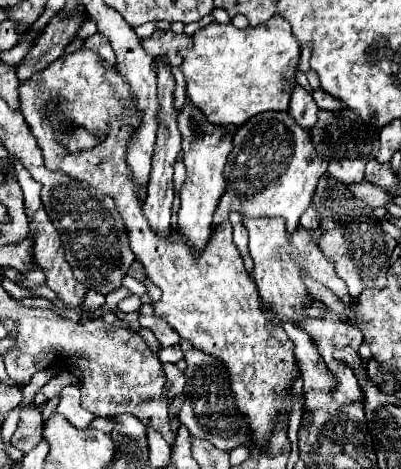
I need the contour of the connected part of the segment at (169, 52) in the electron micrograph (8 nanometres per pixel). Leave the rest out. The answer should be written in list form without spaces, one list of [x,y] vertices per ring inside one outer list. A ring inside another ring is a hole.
[[[155,31],[151,37],[141,39],[143,41],[143,49],[147,49],[147,53],[151,53],[151,57],[161,59],[165,57],[169,65],[179,67],[181,69],[181,59],[179,59],[179,49],[187,49],[191,45],[191,37],[189,35],[177,35],[173,31]]]

